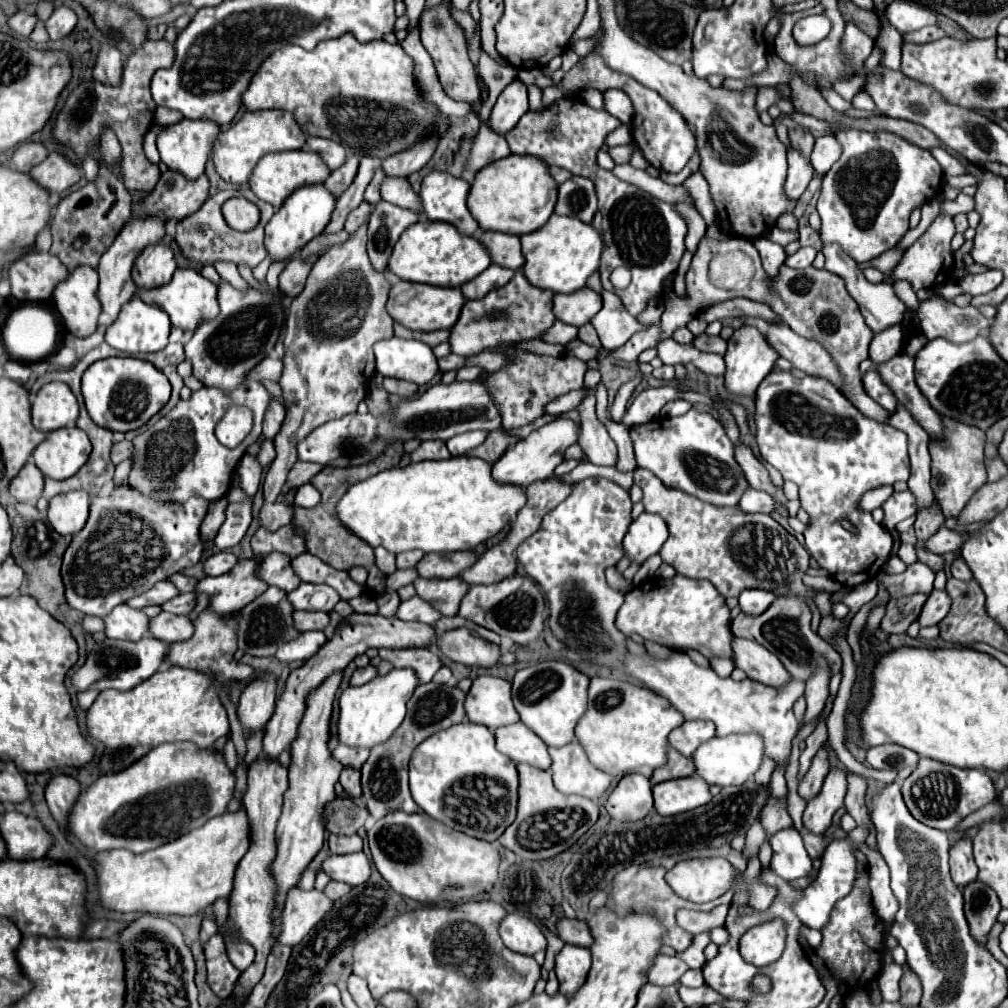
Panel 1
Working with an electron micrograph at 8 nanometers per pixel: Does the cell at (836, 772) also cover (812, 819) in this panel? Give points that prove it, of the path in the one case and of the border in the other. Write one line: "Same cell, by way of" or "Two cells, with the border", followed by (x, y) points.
Same cell, by way of (825, 797)

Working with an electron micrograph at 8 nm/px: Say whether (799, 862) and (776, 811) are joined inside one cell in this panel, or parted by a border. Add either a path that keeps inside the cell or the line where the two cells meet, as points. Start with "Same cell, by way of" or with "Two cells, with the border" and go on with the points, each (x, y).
Two cells, with the border (768, 838), (771, 838), (777, 831), (780, 831), (781, 829), (793, 826)

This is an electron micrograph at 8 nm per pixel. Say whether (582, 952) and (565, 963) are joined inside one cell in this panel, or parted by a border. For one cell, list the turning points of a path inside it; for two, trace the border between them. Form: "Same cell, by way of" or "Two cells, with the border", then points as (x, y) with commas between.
Same cell, by way of (572, 955)

